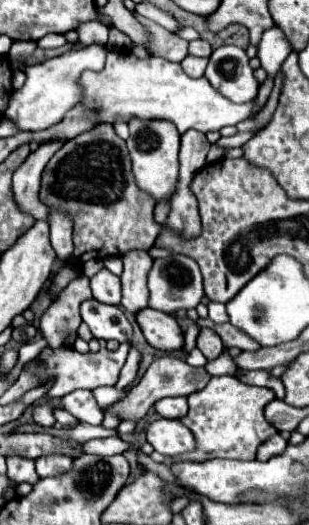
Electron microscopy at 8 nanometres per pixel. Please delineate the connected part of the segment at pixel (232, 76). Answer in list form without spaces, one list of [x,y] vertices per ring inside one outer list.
[[[221,45],[209,57],[205,77],[231,101],[251,101],[257,97],[259,83],[249,67],[247,53],[237,45]]]

